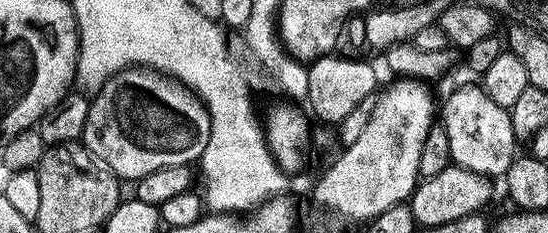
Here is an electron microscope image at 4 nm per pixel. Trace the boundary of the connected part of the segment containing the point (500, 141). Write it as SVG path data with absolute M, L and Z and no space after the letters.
M482 86L459 87L444 101L443 107L441 103L441 126L445 129L445 133L449 133L449 153L454 166L463 167L466 171L472 171L478 175L503 177L517 158L517 151L515 151L517 140L511 124L511 112L508 108L497 105L483 92Z

